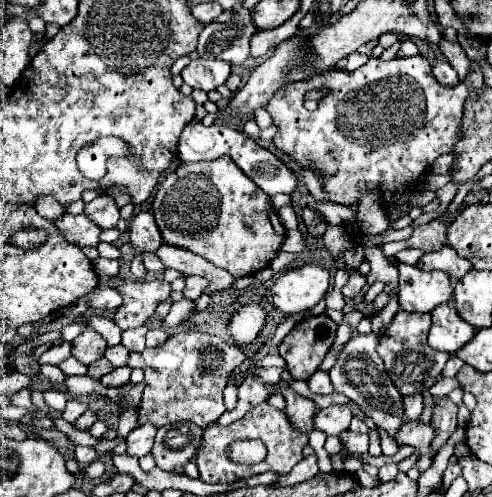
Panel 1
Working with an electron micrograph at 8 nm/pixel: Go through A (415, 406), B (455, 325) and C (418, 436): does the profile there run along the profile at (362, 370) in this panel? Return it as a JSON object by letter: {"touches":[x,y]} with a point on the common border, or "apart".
{"A":{"touches":[403,408]},"B":"apart","C":{"touches":[398,430]}}

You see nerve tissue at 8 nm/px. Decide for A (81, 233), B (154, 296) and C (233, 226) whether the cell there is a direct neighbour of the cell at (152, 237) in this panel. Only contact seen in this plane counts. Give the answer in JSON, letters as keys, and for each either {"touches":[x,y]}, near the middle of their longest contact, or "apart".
{"A":"apart","B":"apart","C":{"touches":[157,225]}}

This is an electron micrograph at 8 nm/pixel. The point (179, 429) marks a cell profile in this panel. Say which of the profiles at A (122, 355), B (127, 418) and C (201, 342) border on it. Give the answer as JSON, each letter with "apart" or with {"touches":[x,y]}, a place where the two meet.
{"A":"apart","B":"apart","C":{"touches":[183,421]}}

